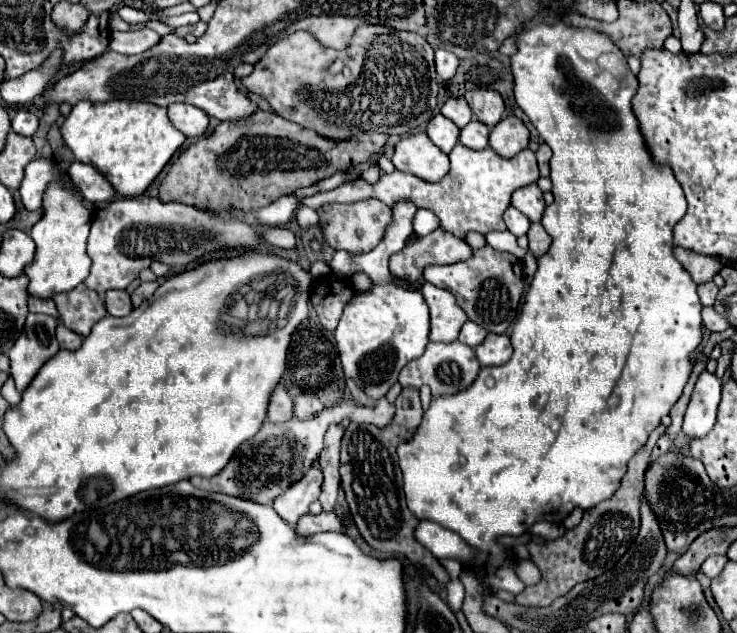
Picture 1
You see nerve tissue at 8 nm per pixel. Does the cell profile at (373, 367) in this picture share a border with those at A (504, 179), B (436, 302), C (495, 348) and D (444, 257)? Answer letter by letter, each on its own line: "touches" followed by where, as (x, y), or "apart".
A: touches (408, 202)
B: touches (428, 312)
C: apart
D: touches (389, 260)

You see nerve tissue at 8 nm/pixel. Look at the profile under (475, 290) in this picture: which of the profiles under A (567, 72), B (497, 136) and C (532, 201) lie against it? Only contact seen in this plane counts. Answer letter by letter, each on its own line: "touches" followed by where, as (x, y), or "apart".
A: touches (518, 311)
B: apart
C: apart

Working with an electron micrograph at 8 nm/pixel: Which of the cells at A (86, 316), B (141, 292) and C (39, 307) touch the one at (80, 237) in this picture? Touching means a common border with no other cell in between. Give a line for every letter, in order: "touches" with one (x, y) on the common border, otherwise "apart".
A: touches (67, 291)
B: apart
C: touches (40, 298)

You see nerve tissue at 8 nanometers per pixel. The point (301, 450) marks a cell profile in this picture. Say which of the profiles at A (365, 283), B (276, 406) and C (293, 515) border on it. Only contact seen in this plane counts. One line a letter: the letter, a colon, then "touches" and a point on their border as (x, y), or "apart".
A: apart
B: touches (280, 422)
C: touches (293, 483)

